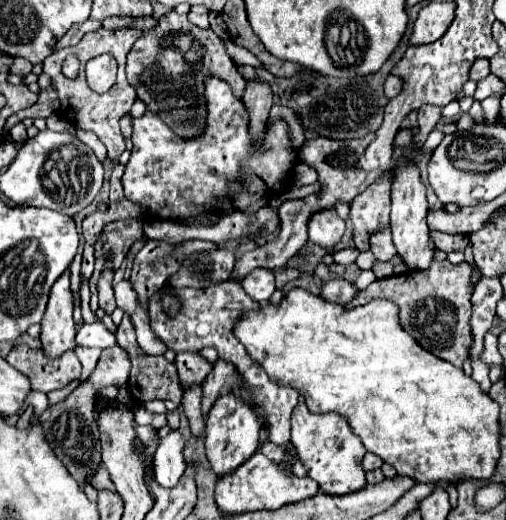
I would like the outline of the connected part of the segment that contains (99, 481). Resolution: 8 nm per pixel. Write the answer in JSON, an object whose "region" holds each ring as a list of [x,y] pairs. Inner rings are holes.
{"region":[[[100,464],[100,470],[96,470],[96,474],[92,474],[92,478],[88,478],[88,482],[94,486],[94,488],[108,488],[108,490],[114,490],[114,484],[112,480],[108,478],[108,470],[104,470],[104,466]]]}

